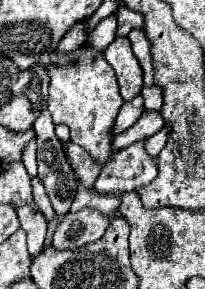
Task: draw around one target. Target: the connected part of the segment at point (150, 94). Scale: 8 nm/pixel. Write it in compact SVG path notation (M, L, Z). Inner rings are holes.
M156 84L154 86L144 86L142 96L144 96L144 108L146 110L160 110L160 106L162 106L162 88L156 88Z

